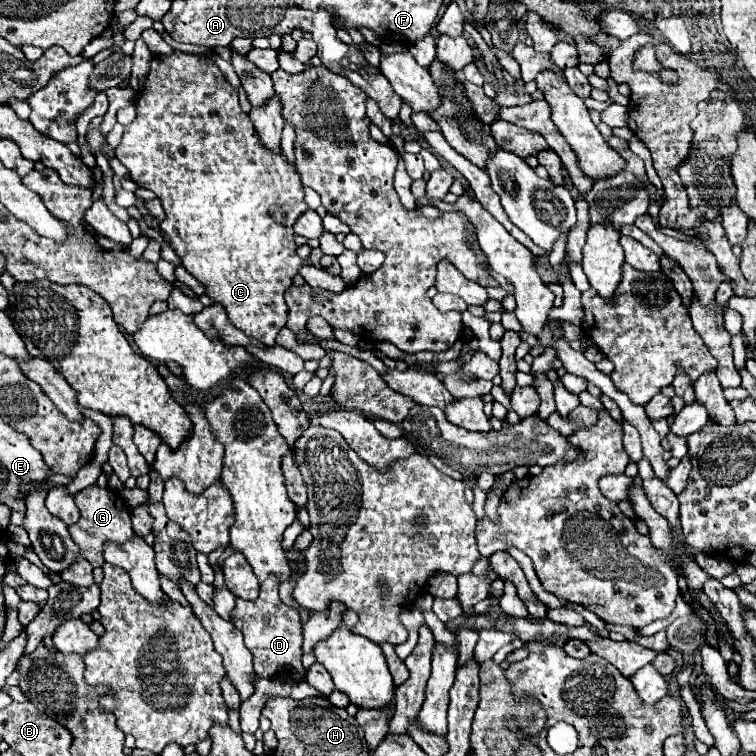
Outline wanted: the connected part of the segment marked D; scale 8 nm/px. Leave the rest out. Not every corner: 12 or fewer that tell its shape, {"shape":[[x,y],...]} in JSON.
{"shape":[[278,582],[256,602],[236,600],[234,620],[260,678],[302,668],[296,608]]}

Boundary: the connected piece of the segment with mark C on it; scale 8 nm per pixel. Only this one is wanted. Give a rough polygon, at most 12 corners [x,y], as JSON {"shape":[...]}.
{"shape":[[202,54],[154,56],[116,158],[274,346],[300,176]]}

